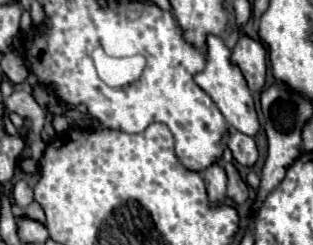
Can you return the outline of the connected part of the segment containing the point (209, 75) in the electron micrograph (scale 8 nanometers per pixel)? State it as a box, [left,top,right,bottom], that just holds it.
[194,36,260,136]

